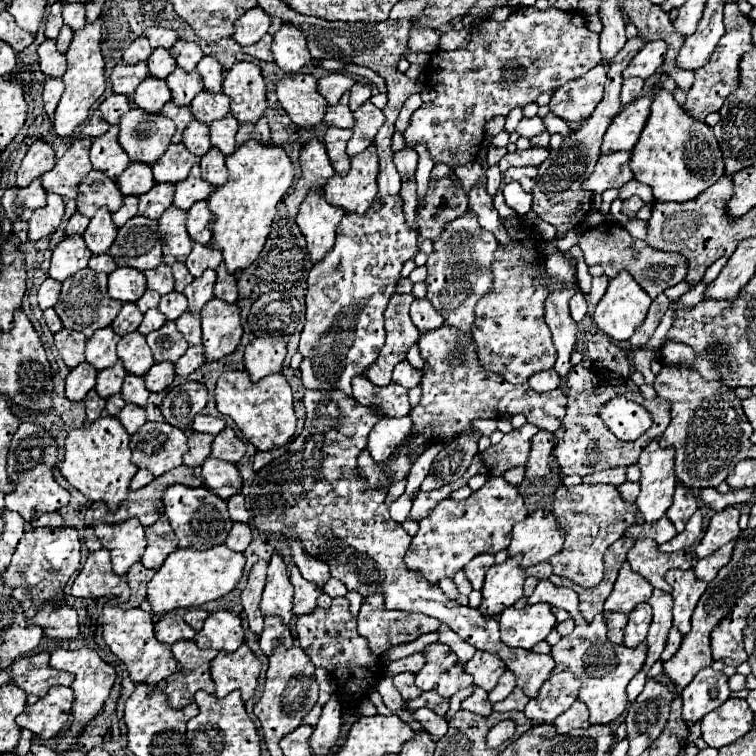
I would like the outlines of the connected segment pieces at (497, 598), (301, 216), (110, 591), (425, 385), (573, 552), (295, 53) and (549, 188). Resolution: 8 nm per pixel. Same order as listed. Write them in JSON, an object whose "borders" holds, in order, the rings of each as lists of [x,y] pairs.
{"borders":[[[[508,558],[502,564],[494,564],[486,572],[480,612],[486,614],[486,618],[498,618],[506,606],[512,606],[522,598],[524,580],[526,574],[520,568],[518,558]]],[[[322,190],[310,192],[300,204],[296,222],[308,242],[308,252],[314,262],[324,258],[324,254],[332,248],[342,216],[344,210],[338,210],[338,206],[330,206],[322,198]]],[[[106,548],[88,554],[82,572],[76,576],[72,584],[72,596],[74,598],[116,596],[120,600],[128,600],[126,578],[112,572],[110,552]]],[[[444,324],[438,330],[422,334],[418,340],[418,348],[420,356],[424,358],[424,376],[420,382],[422,400],[410,412],[410,418],[414,420],[412,432],[404,440],[402,450],[390,456],[388,462],[382,464],[374,462],[368,450],[364,450],[358,456],[358,468],[366,478],[366,486],[386,486],[404,480],[412,466],[408,458],[410,446],[454,440],[462,432],[468,432],[472,420],[476,418],[502,418],[502,416],[524,414],[530,424],[544,428],[548,432],[554,432],[562,426],[562,418],[566,414],[566,396],[562,394],[562,390],[556,388],[538,394],[528,384],[506,382],[500,374],[482,368],[474,340],[466,338],[466,334],[458,334],[458,330],[450,330],[450,326]]],[[[580,484],[572,488],[558,486],[554,500],[554,516],[560,522],[560,528],[566,532],[564,548],[550,558],[554,574],[572,580],[578,586],[594,588],[602,580],[604,562],[602,556],[606,548],[624,536],[624,532],[636,524],[638,506],[622,500],[616,486],[610,484]]],[[[282,24],[272,40],[272,54],[284,72],[300,72],[312,62],[306,36],[294,24]]],[[[634,36],[624,44],[624,48],[620,50],[618,58],[614,58],[614,62],[610,62],[604,98],[596,106],[594,114],[578,130],[574,130],[570,136],[564,136],[560,148],[550,150],[550,158],[546,162],[542,162],[540,168],[538,168],[538,178],[536,178],[536,184],[532,188],[532,212],[536,212],[540,220],[550,222],[552,226],[556,226],[558,236],[566,234],[572,228],[578,228],[586,220],[588,212],[592,210],[592,194],[582,190],[580,184],[594,172],[594,166],[596,166],[596,162],[600,158],[602,136],[604,136],[606,128],[610,126],[612,118],[622,108],[622,104],[620,104],[622,70],[630,64],[634,54],[638,54],[638,50],[642,50],[644,44],[646,42],[640,36]]]]}

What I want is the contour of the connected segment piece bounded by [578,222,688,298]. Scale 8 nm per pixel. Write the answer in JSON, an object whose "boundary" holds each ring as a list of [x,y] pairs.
{"boundary":[[[604,222],[604,224],[598,224],[590,230],[586,230],[578,244],[584,252],[586,264],[590,264],[590,266],[600,264],[608,278],[614,278],[620,270],[630,272],[632,278],[636,278],[636,282],[642,286],[642,290],[650,298],[656,298],[660,292],[664,292],[666,288],[682,282],[686,278],[688,266],[686,266],[686,258],[682,254],[658,252],[658,250],[650,248],[644,240],[632,238],[626,228],[622,228],[620,224],[614,224],[614,222]]]}

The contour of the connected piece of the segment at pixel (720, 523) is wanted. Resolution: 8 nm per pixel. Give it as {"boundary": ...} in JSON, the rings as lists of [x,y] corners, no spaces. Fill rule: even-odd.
{"boundary":[[[726,508],[722,512],[716,512],[708,524],[704,538],[696,546],[696,556],[706,558],[706,556],[714,554],[720,546],[728,544],[730,540],[736,540],[740,534],[738,518],[740,518],[738,508]]]}

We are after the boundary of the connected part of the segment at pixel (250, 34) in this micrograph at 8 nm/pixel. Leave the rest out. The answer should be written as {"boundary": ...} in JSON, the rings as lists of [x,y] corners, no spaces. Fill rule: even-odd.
{"boundary":[[[256,6],[236,20],[232,38],[240,46],[250,46],[258,42],[268,32],[268,28],[270,28],[270,16],[260,6]]]}

